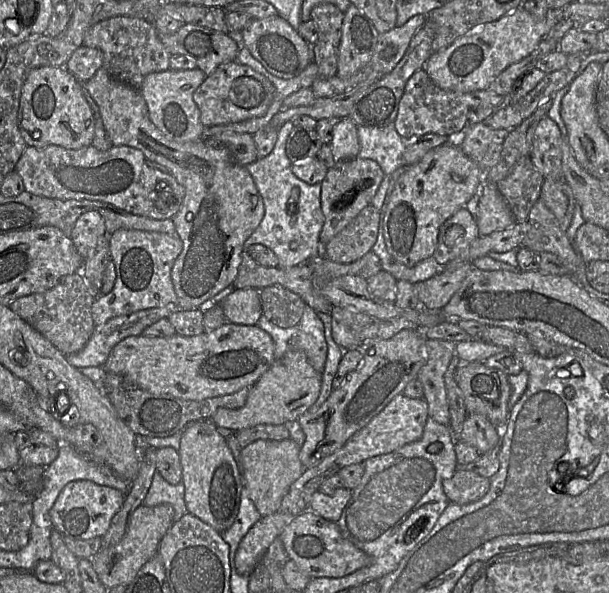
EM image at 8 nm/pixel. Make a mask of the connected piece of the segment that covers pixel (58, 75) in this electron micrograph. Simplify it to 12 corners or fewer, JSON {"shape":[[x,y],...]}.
{"shape":[[65,67],[29,72],[17,125],[26,144],[92,145],[95,117]]}

